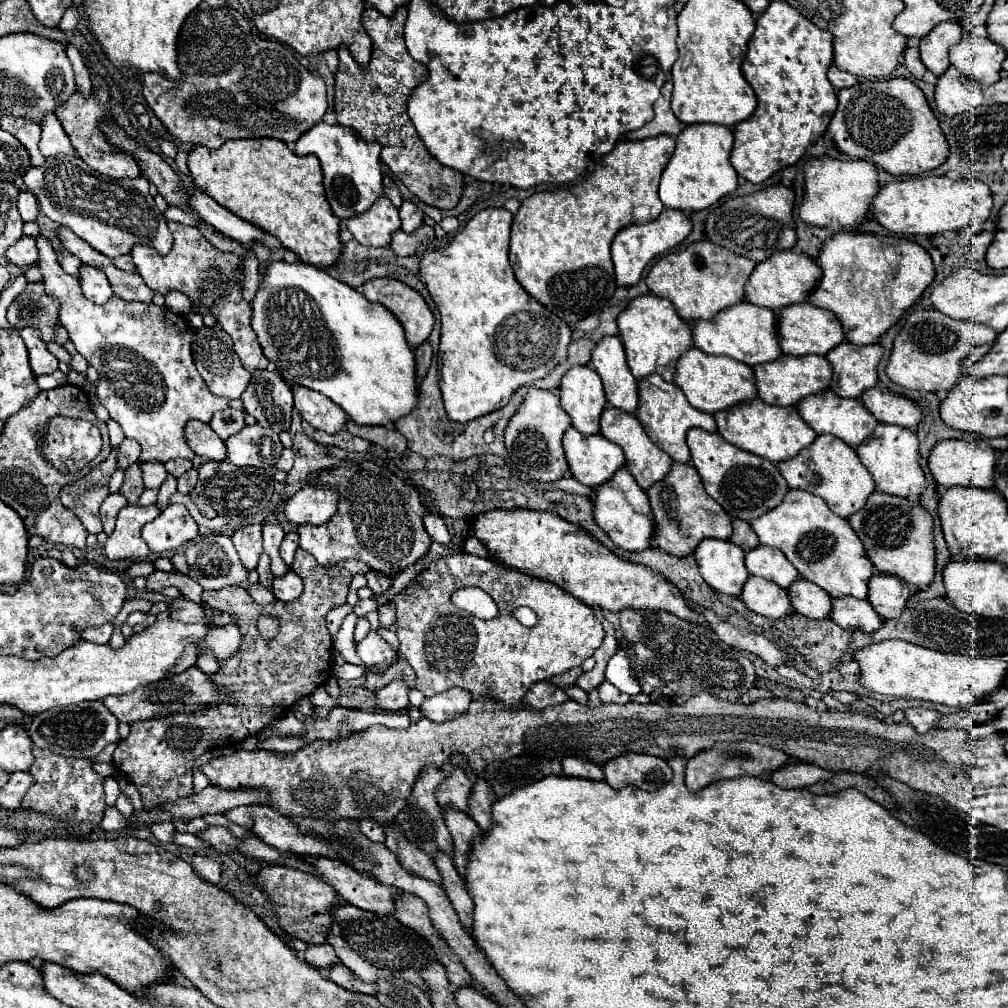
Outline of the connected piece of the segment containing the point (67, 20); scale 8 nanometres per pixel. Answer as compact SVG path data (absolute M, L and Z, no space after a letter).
M71 6L71 8L63 14L63 18L61 18L61 22L59 22L57 28L63 30L63 32L71 32L71 30L75 30L77 22L79 22L79 10Z

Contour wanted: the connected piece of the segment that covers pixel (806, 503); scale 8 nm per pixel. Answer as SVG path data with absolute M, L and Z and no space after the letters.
M789 490L779 506L751 520L751 528L755 530L759 544L779 548L799 570L801 578L815 582L831 598L867 598L867 580L873 574L871 560L865 556L865 550L849 522L831 514L823 498L803 490Z

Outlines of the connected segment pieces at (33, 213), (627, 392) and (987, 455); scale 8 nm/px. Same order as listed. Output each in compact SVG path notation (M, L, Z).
M19 192L17 196L17 210L23 218L23 222L33 222L37 216L39 216L39 208L37 208L37 202L35 202L35 196L31 192Z
M605 336L591 356L593 368L603 380L607 402L623 412L637 410L637 380L629 372L623 342L617 336Z
M941 440L931 448L929 454L929 470L937 484L951 486L975 486L975 488L993 488L993 466L995 466L995 450L985 442L969 442L969 440Z

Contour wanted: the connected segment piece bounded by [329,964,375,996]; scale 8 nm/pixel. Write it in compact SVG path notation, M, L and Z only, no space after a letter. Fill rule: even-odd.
M333 964L329 968L329 980L333 980L337 986L351 990L351 992L359 992L359 994L375 994L375 984L367 984L359 978L355 978L355 974L351 970L347 970L347 966L343 964Z

